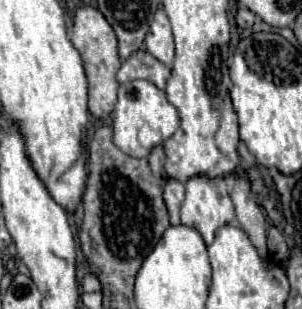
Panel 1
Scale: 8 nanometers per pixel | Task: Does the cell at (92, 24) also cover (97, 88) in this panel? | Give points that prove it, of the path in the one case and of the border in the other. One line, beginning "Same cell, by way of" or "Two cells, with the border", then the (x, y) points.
Same cell, by way of (111, 57), (102, 88)

